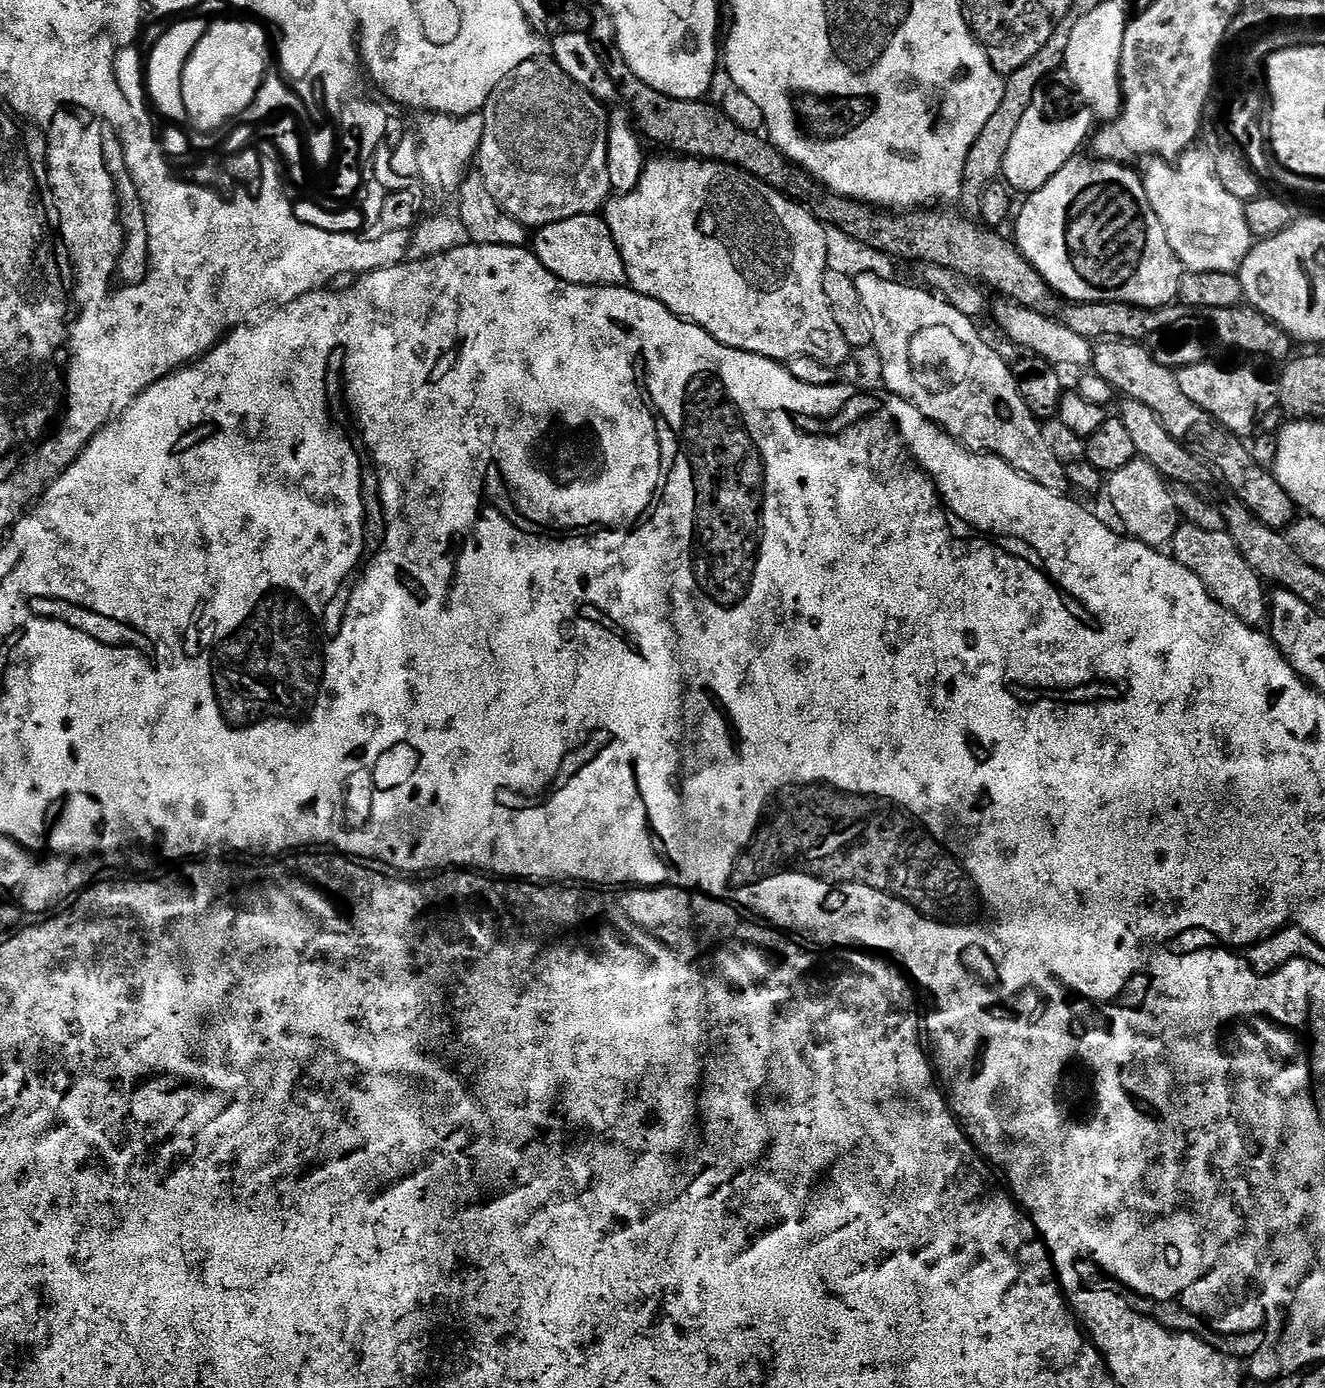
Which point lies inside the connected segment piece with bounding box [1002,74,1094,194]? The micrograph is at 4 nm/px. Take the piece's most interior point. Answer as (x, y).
(1041, 146)

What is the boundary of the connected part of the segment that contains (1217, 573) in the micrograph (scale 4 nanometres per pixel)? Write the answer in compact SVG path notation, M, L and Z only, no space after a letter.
M1187 522L1181 523L1172 539L1170 552L1182 566L1186 566L1191 572L1198 574L1198 578L1206 586L1206 590L1223 608L1230 610L1238 618L1242 618L1242 622L1247 624L1260 626L1263 625L1263 620L1265 623L1266 617L1270 612L1270 604L1266 599L1266 592L1264 596L1265 581L1261 580L1259 574L1252 569L1250 562L1246 562L1246 558L1242 558L1234 538L1230 538L1230 534L1226 530L1223 532L1202 530L1202 526L1194 526Z

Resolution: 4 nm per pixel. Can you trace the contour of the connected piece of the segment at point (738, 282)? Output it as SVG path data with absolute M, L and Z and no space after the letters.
M699 158L672 159L676 160L649 159L645 163L644 173L635 190L613 195L602 209L603 218L610 226L610 234L614 234L614 242L622 254L627 287L646 298L654 298L654 302L662 302L666 310L698 325L702 330L706 330L706 334L710 334L715 340L734 350L758 354L762 358L781 362L787 362L799 356L809 356L827 364L833 370L839 369L842 364L849 363L850 347L846 338L843 337L841 327L834 320L823 285L823 276L829 270L826 258L826 227L817 220L816 213L805 205L804 209L800 205L803 203L770 187L754 174L735 168L733 164L722 164L718 160Z

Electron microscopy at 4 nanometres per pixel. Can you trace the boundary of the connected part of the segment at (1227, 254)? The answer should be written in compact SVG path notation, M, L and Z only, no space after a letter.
M1159 158L1149 159L1145 164L1148 165L1142 168L1142 179L1146 198L1150 198L1150 206L1154 214L1158 214L1158 222L1162 222L1162 230L1166 230L1170 250L1174 250L1181 265L1188 272L1235 273L1254 243L1254 237L1244 213L1245 201L1234 198L1234 194L1229 194L1211 171L1179 172L1175 168L1177 166L1175 163Z

